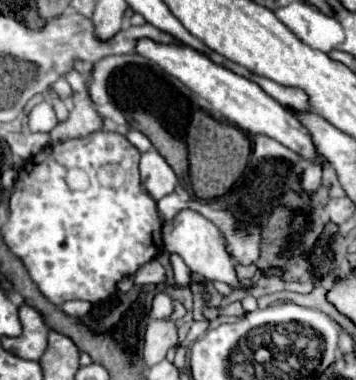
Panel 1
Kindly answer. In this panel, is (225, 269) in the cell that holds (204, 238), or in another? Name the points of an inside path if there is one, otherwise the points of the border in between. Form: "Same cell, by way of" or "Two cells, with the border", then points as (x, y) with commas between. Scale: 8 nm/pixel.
Same cell, by way of (204, 262)

